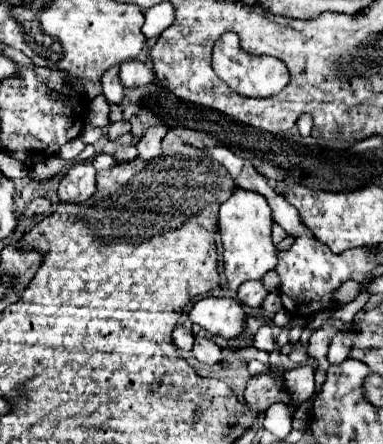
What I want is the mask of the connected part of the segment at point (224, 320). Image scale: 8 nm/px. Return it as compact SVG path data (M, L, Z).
M203 297L197 303L193 303L189 319L215 335L229 339L237 337L243 331L245 311L237 303L237 299Z

